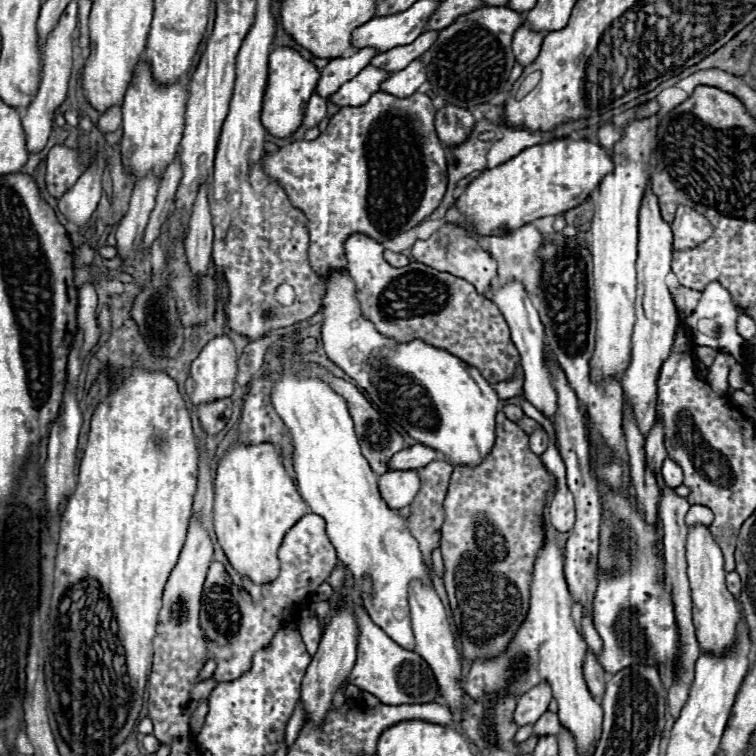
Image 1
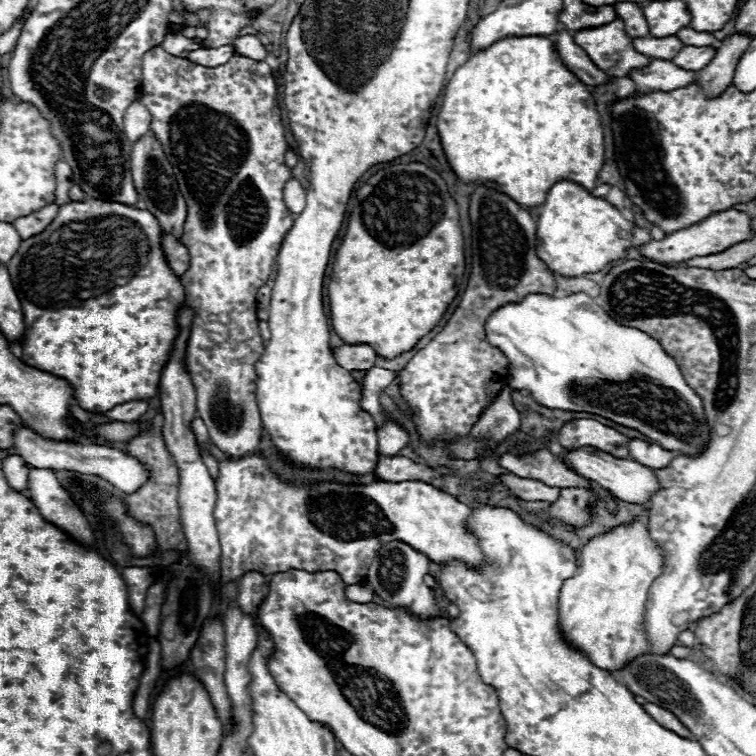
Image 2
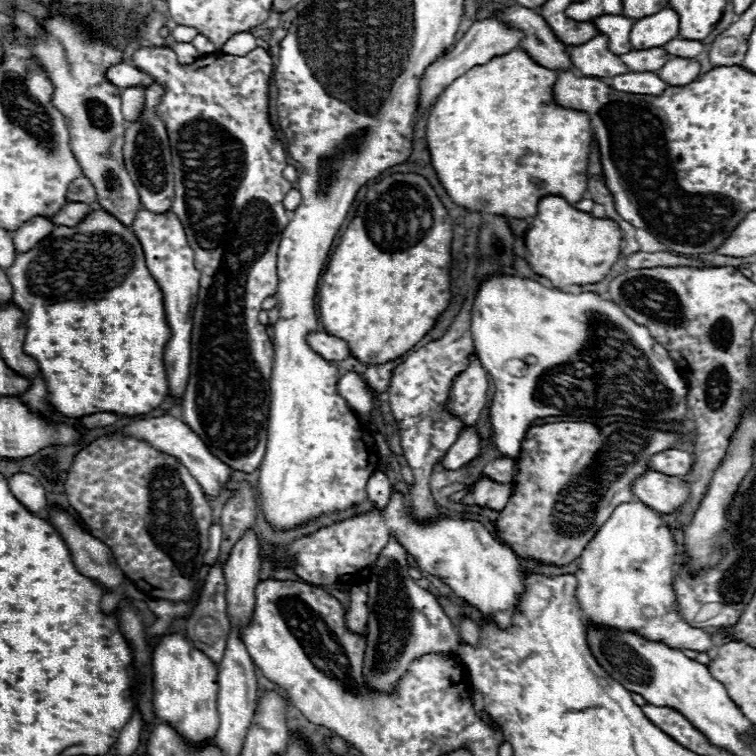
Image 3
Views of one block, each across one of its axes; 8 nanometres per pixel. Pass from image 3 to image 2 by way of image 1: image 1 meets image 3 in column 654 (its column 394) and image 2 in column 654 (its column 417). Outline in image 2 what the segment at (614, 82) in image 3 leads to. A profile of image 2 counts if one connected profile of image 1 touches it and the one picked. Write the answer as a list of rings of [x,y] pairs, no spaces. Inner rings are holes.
[[[652,60],[646,68],[632,70],[628,78],[636,84],[638,94],[648,94],[652,90],[660,92],[672,92],[676,88],[682,88],[694,80],[696,72],[686,72],[670,60]]]

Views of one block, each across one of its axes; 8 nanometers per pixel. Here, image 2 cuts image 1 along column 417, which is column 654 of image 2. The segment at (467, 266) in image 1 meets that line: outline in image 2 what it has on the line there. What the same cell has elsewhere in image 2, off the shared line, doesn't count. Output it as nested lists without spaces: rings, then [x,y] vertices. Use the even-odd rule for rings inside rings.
[[[726,210],[720,214],[708,216],[702,224],[692,226],[688,230],[680,230],[676,234],[668,234],[664,240],[642,246],[642,254],[654,262],[684,262],[688,258],[694,258],[696,254],[716,254],[716,250],[728,250],[728,246],[734,246],[736,242],[744,242],[752,236],[752,220],[746,212],[740,210]]]

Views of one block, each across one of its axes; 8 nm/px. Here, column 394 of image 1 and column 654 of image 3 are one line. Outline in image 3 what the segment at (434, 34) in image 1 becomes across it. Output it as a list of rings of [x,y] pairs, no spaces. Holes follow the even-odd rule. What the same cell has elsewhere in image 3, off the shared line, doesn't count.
[[[658,46],[648,50],[630,50],[620,58],[628,66],[628,70],[660,70],[660,66],[668,62],[670,54],[662,46]]]

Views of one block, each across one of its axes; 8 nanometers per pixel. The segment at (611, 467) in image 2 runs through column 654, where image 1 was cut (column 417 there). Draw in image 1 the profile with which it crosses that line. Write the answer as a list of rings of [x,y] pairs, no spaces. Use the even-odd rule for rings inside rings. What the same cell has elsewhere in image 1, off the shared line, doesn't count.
[[[398,470],[398,472],[386,472],[378,476],[378,490],[384,498],[384,502],[392,510],[400,510],[404,506],[410,506],[420,490],[420,478],[416,470]]]

